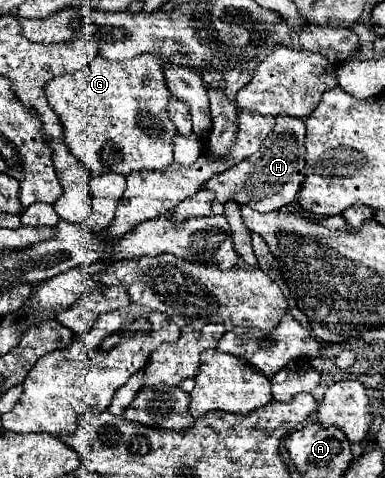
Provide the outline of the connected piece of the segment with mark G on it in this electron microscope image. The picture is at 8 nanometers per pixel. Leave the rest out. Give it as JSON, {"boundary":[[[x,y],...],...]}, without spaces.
{"boundary":[[[142,53],[124,61],[108,61],[98,55],[86,67],[74,73],[58,75],[46,83],[44,95],[64,127],[64,143],[92,177],[110,171],[130,175],[132,171],[140,169],[164,169],[172,163],[172,137],[176,135],[176,127],[166,111],[166,103],[172,97],[162,75],[162,65],[166,63],[166,59],[150,53]]]}

